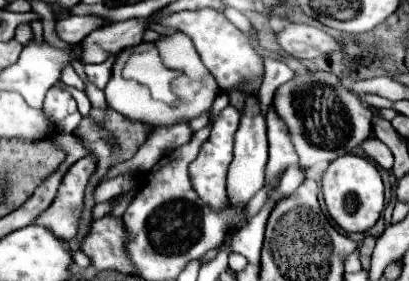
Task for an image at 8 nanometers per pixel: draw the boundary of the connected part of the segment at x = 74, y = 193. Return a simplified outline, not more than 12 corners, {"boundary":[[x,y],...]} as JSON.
{"boundary":[[97,158],[75,162],[55,202],[35,222],[61,240],[77,236]]}

